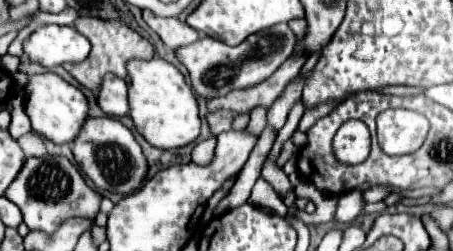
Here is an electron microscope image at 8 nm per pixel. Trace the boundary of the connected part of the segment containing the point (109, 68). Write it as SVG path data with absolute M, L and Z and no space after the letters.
M80 16L74 22L74 28L90 40L92 50L90 50L86 60L82 60L78 64L64 64L64 68L82 86L90 88L92 92L98 92L98 86L100 86L104 74L108 74L108 72L112 72L112 74L116 74L120 78L126 78L126 62L128 60L132 60L132 58L142 58L142 60L154 58L154 46L146 38L142 38L136 30L128 28L120 20L98 20L98 18L90 18L90 16Z

